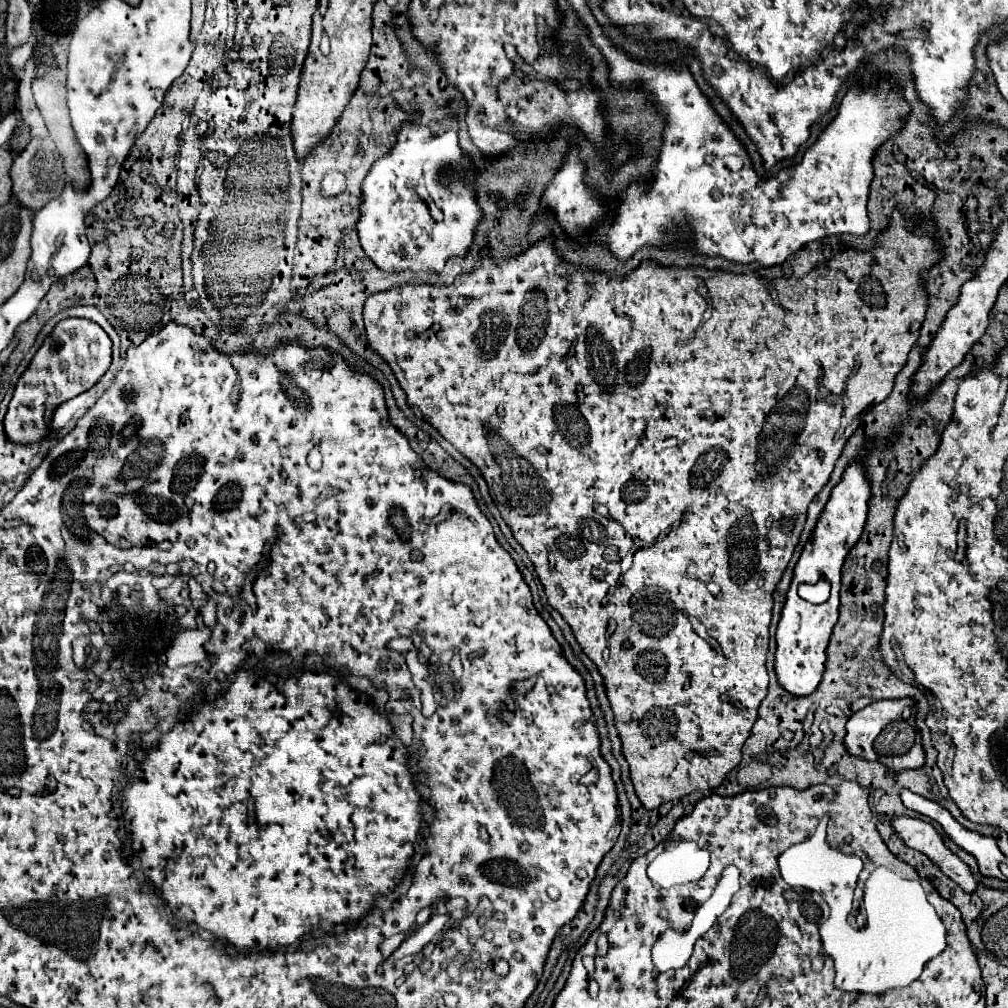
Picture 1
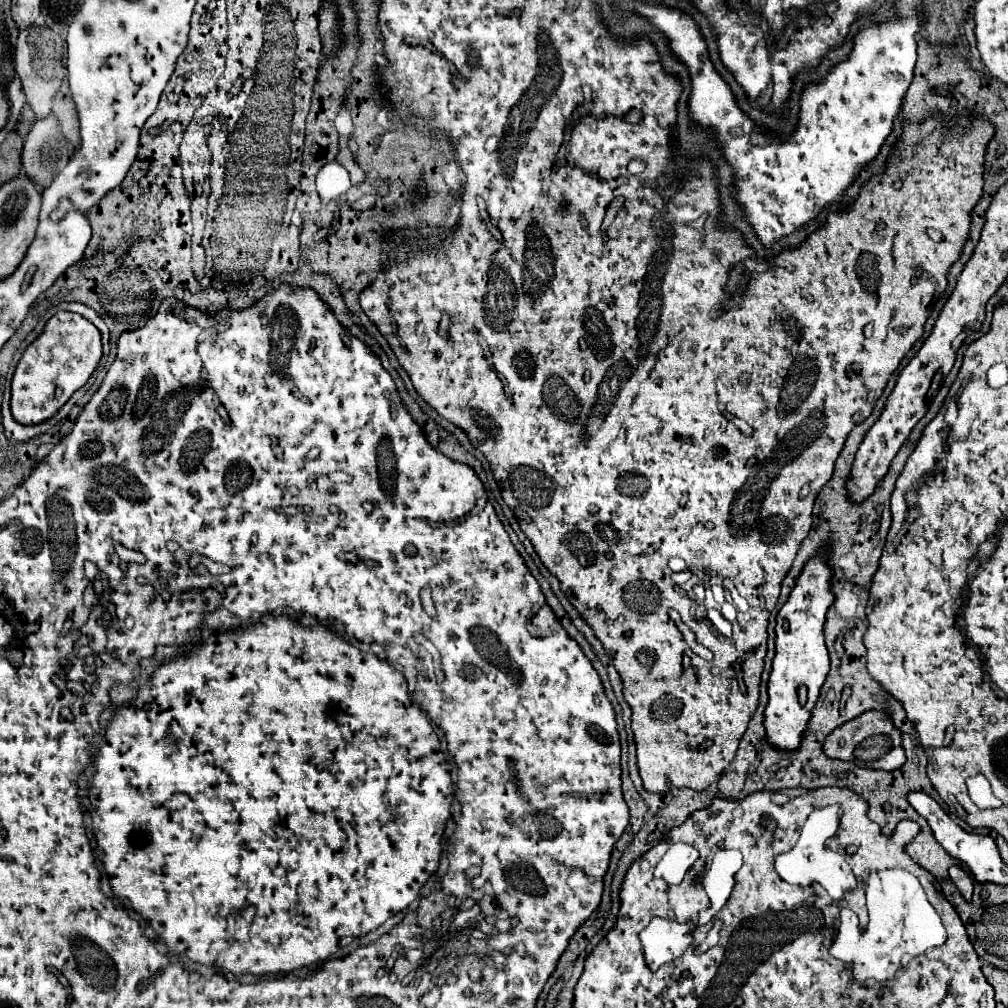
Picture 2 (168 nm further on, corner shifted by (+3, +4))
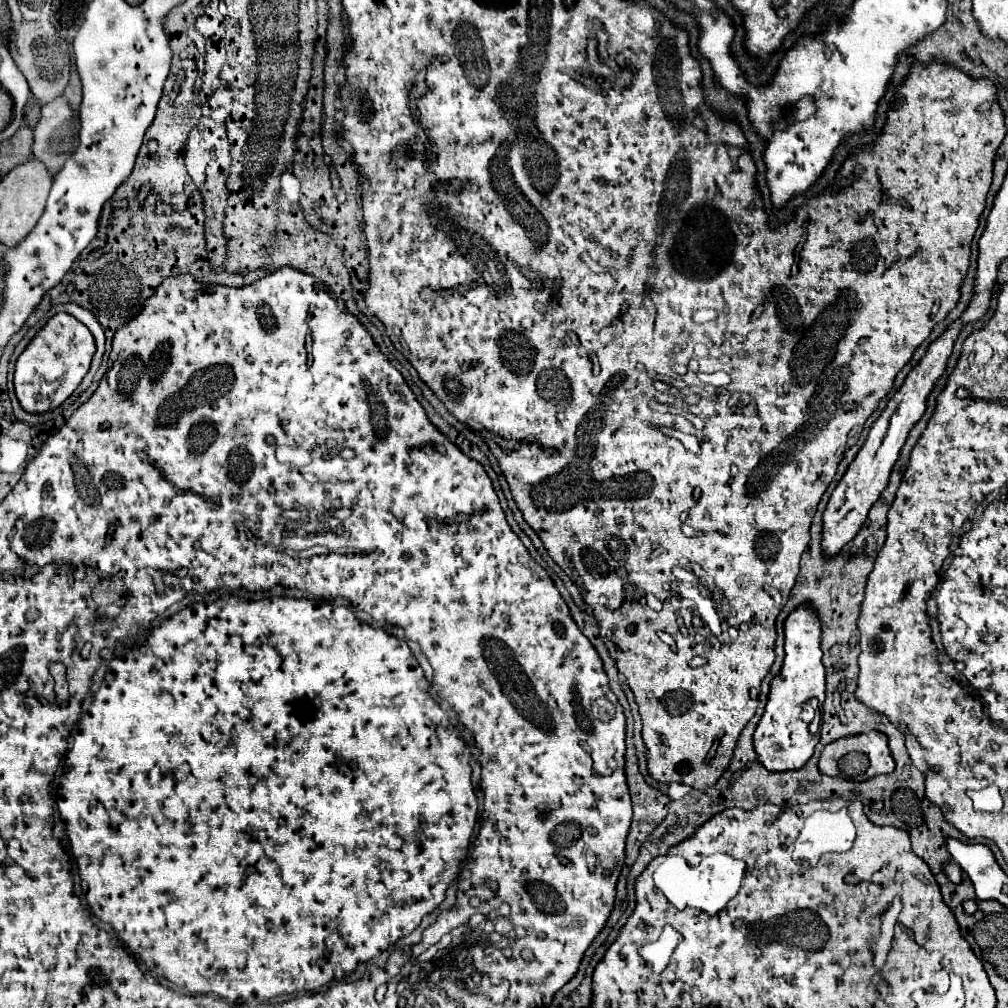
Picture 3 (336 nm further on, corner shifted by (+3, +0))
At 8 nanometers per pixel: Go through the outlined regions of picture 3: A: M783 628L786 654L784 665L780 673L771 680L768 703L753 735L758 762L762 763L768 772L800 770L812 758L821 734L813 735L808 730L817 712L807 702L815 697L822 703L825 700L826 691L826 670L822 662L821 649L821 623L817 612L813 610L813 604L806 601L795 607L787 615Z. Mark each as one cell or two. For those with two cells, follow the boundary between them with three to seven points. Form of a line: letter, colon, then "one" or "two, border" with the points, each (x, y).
A: one

